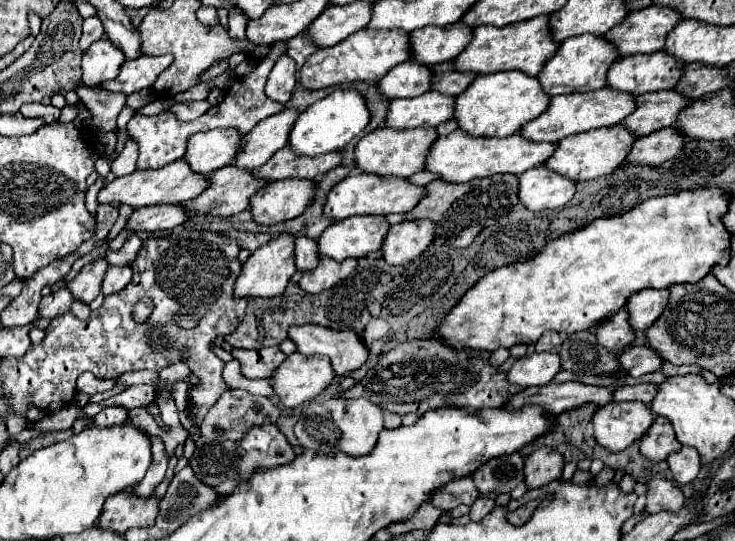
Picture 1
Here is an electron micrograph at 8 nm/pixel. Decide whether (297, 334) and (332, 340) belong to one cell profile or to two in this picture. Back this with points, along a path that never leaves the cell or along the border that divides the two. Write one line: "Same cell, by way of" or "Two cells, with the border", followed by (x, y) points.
Same cell, by way of (324, 346)

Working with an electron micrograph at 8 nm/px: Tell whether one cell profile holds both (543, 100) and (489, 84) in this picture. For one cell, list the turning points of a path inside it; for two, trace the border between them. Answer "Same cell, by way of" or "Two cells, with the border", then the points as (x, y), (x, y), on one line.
Same cell, by way of (500, 94)

